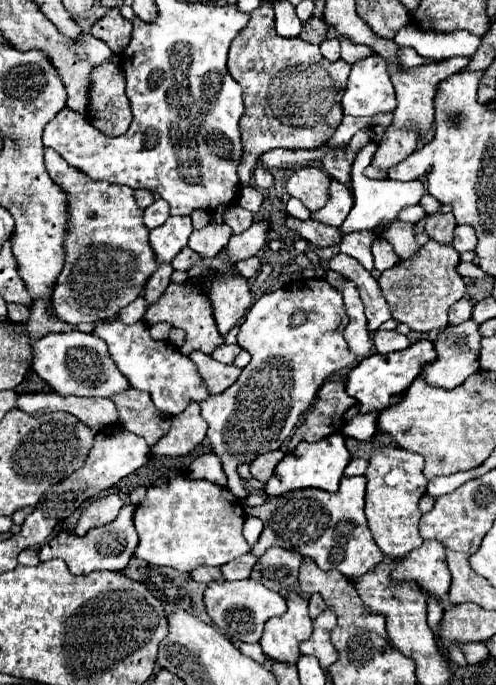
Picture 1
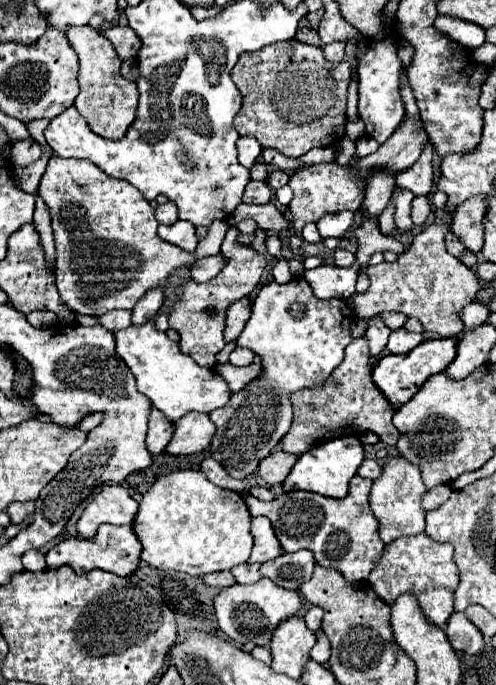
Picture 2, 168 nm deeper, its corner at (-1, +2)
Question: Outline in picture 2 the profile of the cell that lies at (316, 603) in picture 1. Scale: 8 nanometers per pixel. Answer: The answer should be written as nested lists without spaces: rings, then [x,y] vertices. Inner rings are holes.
[[[311,606],[305,612],[305,622],[307,622],[309,630],[313,630],[313,632],[317,632],[321,628],[321,618],[323,618],[323,608],[319,608],[319,606]]]

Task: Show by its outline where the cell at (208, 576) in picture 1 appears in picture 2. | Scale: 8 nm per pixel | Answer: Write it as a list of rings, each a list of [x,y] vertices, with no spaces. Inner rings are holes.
[[[211,572],[203,576],[203,582],[207,582],[209,586],[217,586],[217,588],[225,588],[229,584],[235,584],[235,578],[231,576],[231,572]]]

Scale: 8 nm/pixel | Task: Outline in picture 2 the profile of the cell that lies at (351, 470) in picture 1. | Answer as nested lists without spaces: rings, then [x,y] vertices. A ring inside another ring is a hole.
[[[363,460],[363,464],[359,466],[357,474],[363,476],[363,478],[371,478],[371,480],[375,480],[375,478],[381,474],[381,466],[379,466],[375,460]]]

